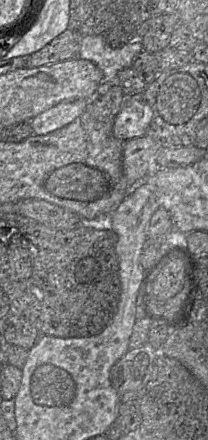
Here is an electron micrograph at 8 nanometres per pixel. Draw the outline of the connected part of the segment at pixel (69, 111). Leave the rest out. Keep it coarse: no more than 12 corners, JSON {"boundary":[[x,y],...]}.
{"boundary":[[90,99],[62,101],[30,120],[34,135],[73,122]]}

